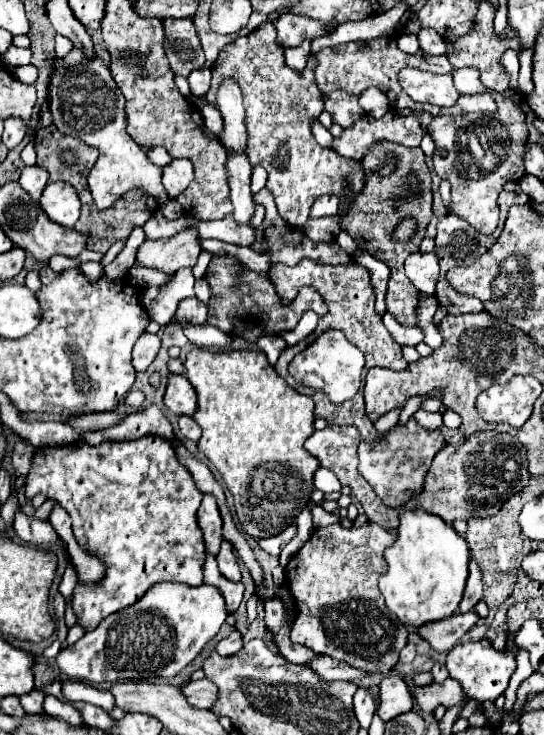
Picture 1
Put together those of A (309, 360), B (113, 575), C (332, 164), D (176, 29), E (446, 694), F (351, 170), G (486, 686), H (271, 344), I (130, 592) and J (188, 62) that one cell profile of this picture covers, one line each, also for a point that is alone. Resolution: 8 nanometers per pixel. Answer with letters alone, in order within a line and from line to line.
A
B I
C F
D J
E
G
H

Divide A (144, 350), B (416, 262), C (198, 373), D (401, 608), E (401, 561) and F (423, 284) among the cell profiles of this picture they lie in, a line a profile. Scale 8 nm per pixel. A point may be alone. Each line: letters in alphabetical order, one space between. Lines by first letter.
A
B F
C
D E

